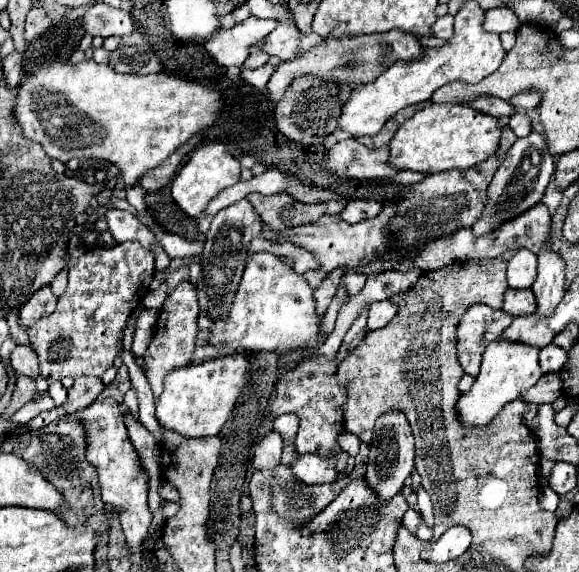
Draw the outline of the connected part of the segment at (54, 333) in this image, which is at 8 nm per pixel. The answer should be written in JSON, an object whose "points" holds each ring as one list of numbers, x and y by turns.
{"points":[[136,241,120,243,116,247,92,247,78,259,68,271,68,289,58,297,56,311,36,325,28,327,28,335,40,361,40,375,48,381,60,381,64,377,102,377,112,367,114,357,120,353,124,365,130,369,132,385,138,393,140,423,160,441,160,423,154,417,154,395,144,377,144,371,136,365,130,351,120,349,120,337,124,333,130,313,140,305,148,293,148,285,154,277,154,255,136,245]]}

